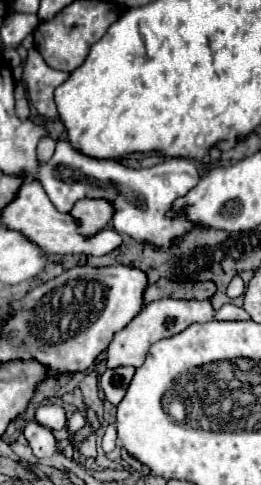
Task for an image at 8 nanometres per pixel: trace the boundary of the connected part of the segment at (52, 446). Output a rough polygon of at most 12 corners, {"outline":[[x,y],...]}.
{"outline":[[28,422],[24,436],[36,458],[56,452],[52,430]]}

